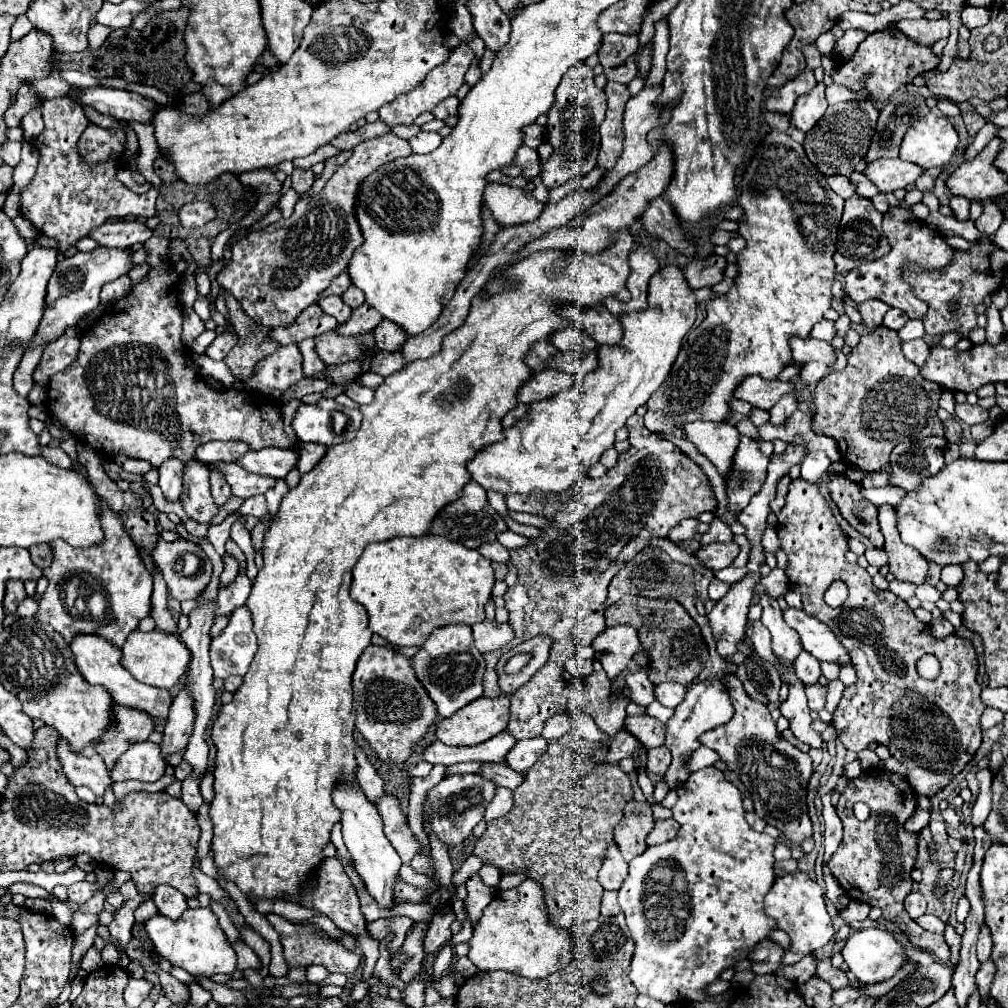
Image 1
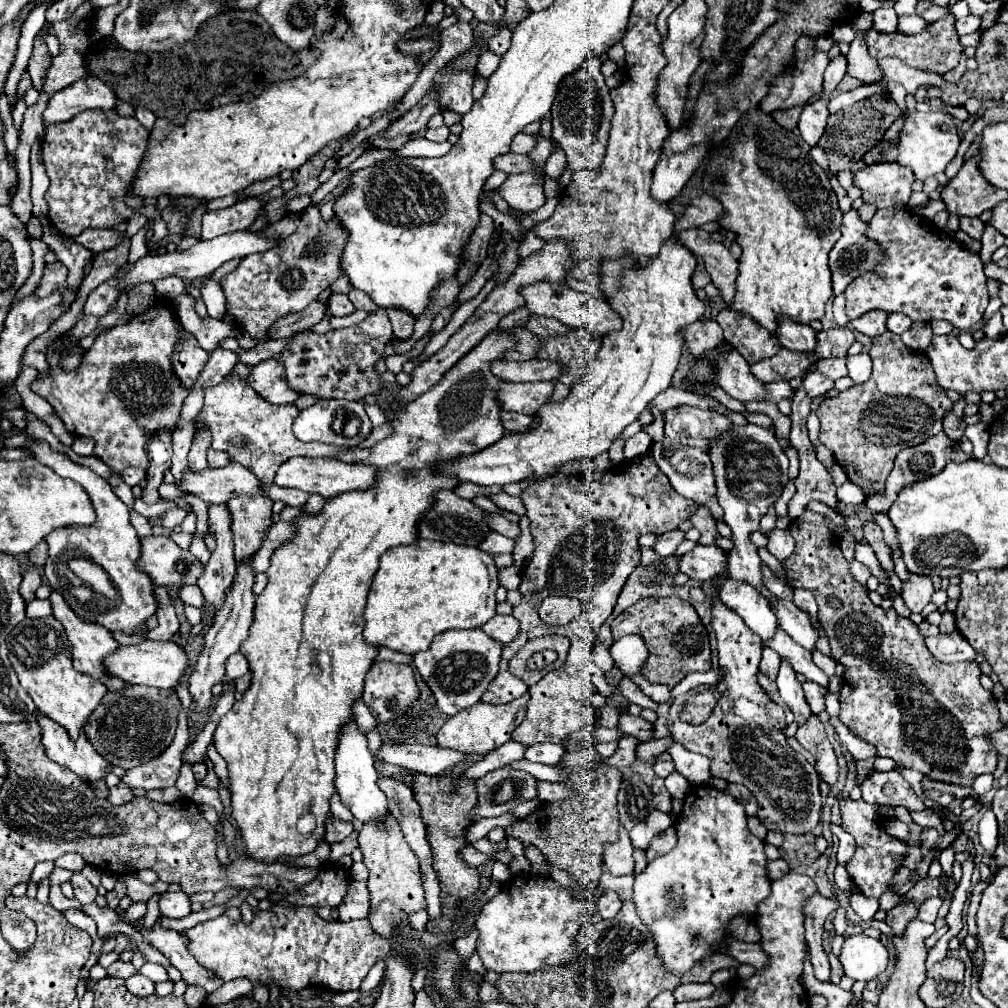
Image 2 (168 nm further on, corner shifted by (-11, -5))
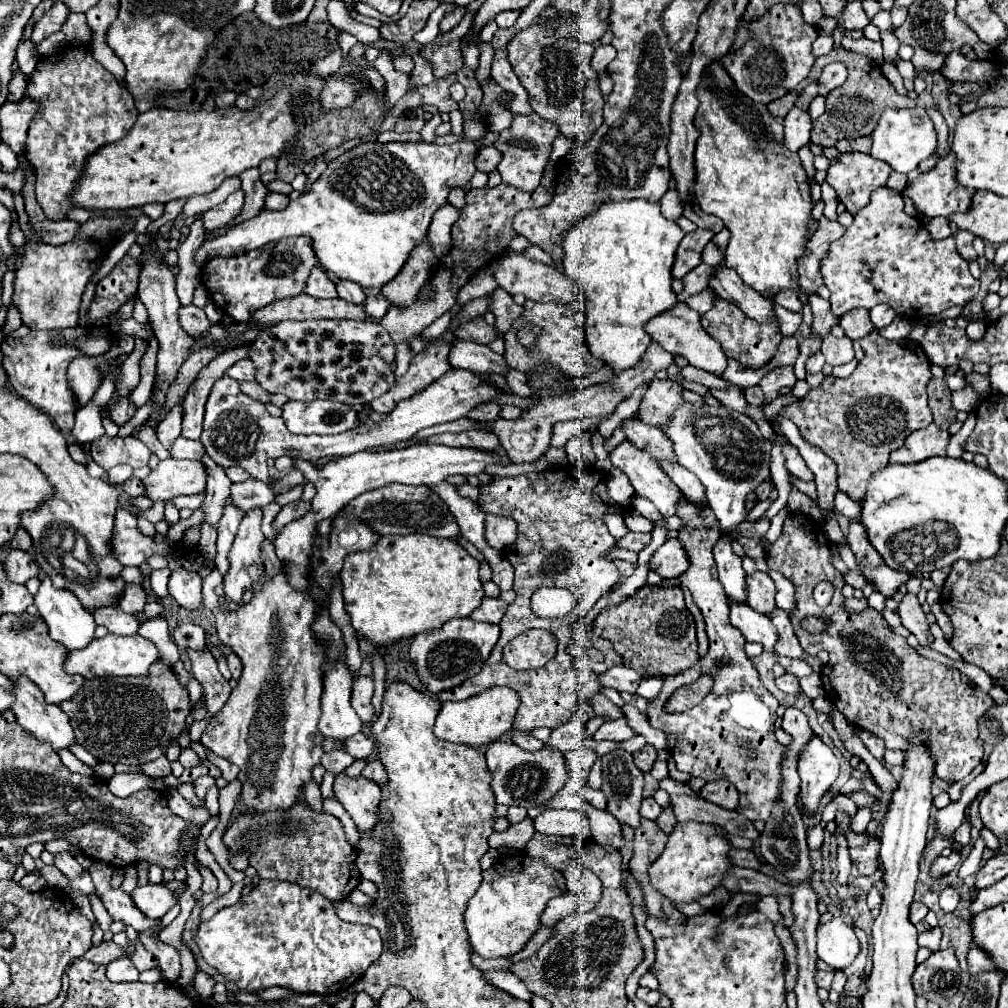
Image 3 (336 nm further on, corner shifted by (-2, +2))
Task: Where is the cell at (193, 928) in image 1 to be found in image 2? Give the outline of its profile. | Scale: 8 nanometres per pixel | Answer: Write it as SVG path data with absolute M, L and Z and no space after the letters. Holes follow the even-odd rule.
M272 904L270 910L258 910L250 924L232 922L226 914L186 930L190 952L198 964L214 972L224 982L248 978L252 984L276 984L278 988L302 990L324 988L330 992L358 990L376 960L390 954L388 938L376 934L368 920L328 922L312 906L288 908Z

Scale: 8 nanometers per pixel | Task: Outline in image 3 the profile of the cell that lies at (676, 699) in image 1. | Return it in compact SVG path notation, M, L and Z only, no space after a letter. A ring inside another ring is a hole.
M619 665L619 667L611 667L607 669L607 673L603 673L599 677L601 687L613 687L617 691L627 691L627 693L635 693L639 683L641 683L641 675L635 673L635 669Z

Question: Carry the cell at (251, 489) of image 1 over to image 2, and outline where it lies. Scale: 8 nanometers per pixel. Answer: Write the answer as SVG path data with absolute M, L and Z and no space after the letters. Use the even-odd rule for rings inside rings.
M240 464L204 468L200 472L188 468L184 470L178 490L194 494L206 504L222 504L240 494L264 494L260 490L260 480L256 480L246 468L240 468Z

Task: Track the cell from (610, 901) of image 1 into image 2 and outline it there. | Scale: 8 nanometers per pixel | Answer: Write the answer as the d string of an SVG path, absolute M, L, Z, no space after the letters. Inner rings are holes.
M606 890L606 894L602 894L598 900L596 900L596 906L598 906L598 914L602 918L612 918L618 914L620 910L620 898L616 896L614 890Z

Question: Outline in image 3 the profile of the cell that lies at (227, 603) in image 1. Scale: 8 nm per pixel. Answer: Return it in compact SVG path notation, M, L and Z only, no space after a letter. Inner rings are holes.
M295 501L295 503L291 503L291 505L285 505L285 507L279 511L279 515L275 517L273 529L275 529L277 533L281 533L287 523L301 519L309 509L311 509L311 503L305 503L305 501Z

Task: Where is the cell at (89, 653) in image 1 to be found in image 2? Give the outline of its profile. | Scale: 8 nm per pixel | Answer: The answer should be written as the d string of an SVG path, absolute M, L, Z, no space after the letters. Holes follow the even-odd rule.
M52 592L48 600L50 600L50 604L52 604L52 614L54 614L54 618L56 618L56 620L64 626L66 636L68 636L68 640L70 640L70 646L72 646L72 664L74 664L74 668L76 668L78 672L84 672L84 674L92 676L92 678L98 678L102 684L106 684L106 688L108 688L108 690L128 688L130 684L126 684L124 680L110 678L110 676L104 672L102 664L100 664L100 662L102 662L102 658L104 658L108 652L114 652L114 650L116 650L116 646L118 646L118 642L112 638L112 634L110 634L104 626L100 626L100 624L80 620L80 618L74 614L74 610L66 604L66 600L62 598L62 594Z

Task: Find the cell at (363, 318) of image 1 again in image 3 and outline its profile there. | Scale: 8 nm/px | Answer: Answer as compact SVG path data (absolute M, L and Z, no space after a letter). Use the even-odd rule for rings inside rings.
M311 319L311 321L283 321L269 331L257 335L249 349L249 359L257 365L257 381L267 393L283 393L297 401L335 399L349 405L369 405L375 397L383 395L391 381L395 381L391 361L395 359L395 345L379 325L379 321L355 319Z

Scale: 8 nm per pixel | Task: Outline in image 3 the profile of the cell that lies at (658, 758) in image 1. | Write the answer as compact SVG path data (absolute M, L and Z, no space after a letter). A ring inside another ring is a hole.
M645 745L639 753L633 753L633 759L635 759L635 765L641 769L641 771L651 771L655 759L657 759L657 751L653 745Z

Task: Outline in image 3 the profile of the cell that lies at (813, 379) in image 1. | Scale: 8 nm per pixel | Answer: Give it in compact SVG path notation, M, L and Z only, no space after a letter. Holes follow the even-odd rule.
M827 335L823 339L823 345L821 345L821 353L825 355L825 361L835 367L835 365L843 365L843 363L849 363L855 353L853 353L853 343L849 337L843 337L843 339L837 339L833 335Z

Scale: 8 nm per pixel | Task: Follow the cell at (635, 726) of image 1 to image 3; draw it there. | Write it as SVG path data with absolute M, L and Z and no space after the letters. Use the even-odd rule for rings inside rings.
M597 693L597 695L589 701L589 705L591 705L593 711L595 711L599 717L603 717L603 719L621 719L621 717L623 717L623 711L621 711L617 705L613 705L607 697L603 697L601 693Z

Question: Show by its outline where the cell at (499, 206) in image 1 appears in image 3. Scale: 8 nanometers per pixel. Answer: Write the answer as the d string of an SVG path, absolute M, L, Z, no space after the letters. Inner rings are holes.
M531 113L531 115L515 115L511 127L501 131L499 141L495 143L495 147L503 155L503 161L497 167L497 171L503 177L503 183L513 185L513 187L523 189L523 191L537 189L539 181L543 177L543 169L545 169L545 165L549 161L553 141L557 139L557 135L559 135L557 125L553 125L551 121L541 119L535 113Z

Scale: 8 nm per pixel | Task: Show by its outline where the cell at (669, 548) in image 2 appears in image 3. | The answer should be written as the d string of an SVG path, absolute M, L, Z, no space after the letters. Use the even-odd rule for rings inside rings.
M627 533L625 537L621 537L617 541L619 549L629 549L639 553L643 547L647 547L651 543L651 533Z

